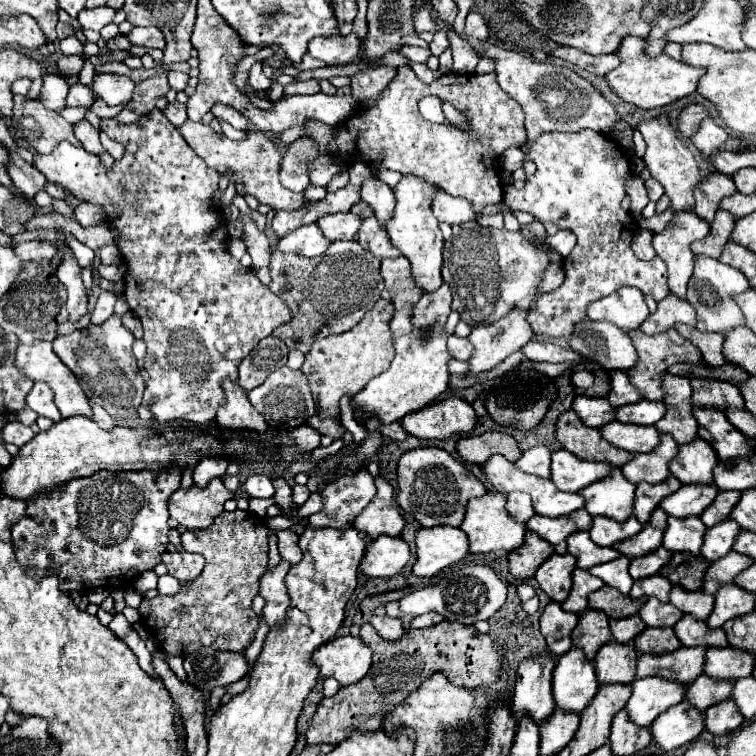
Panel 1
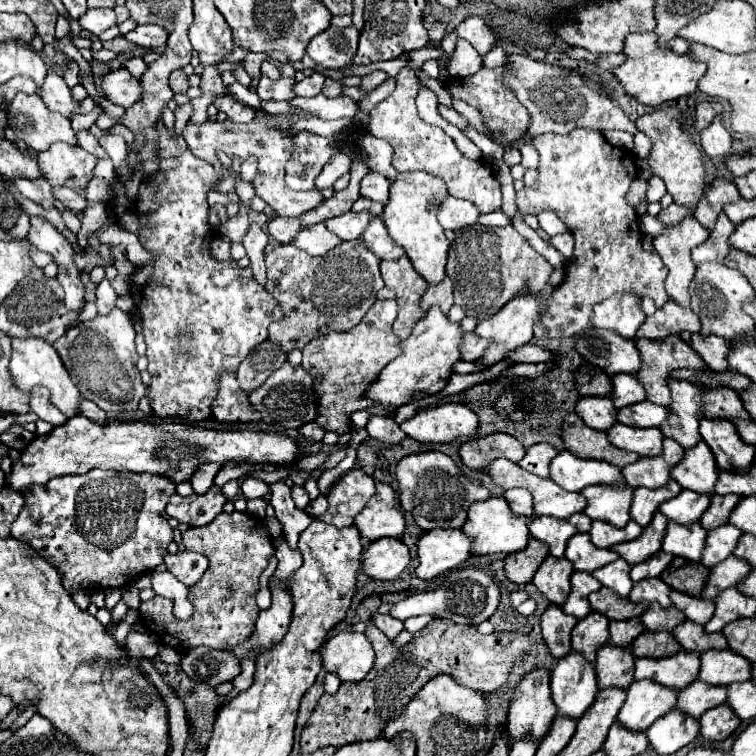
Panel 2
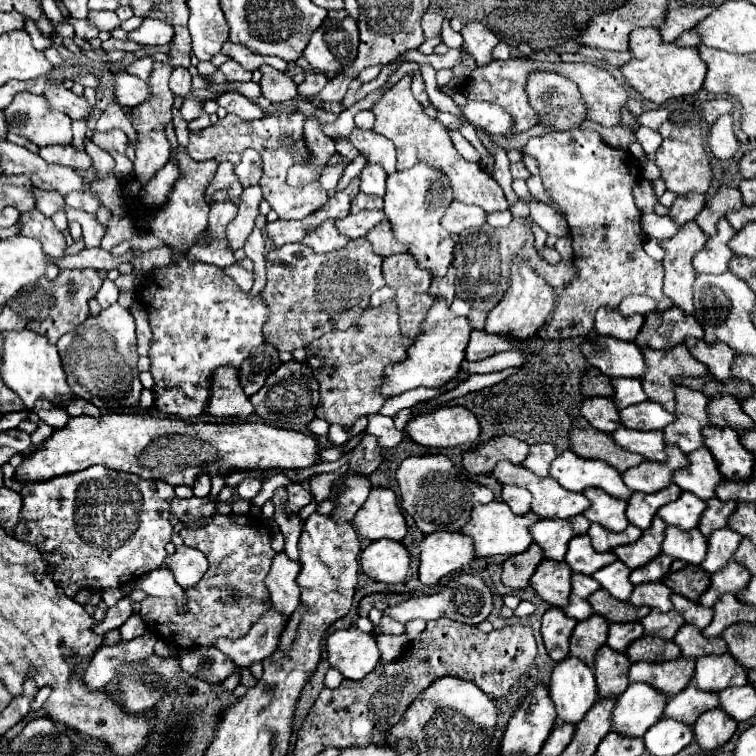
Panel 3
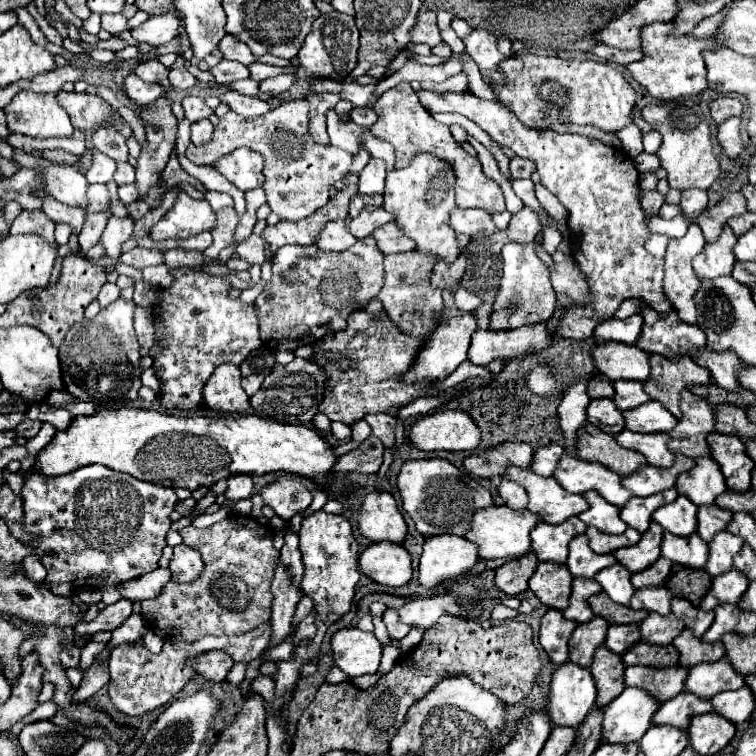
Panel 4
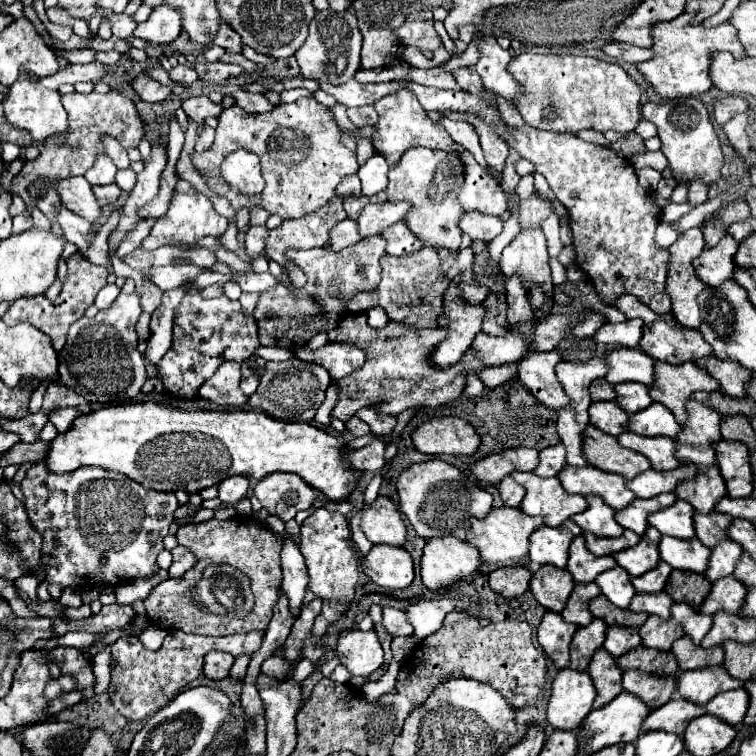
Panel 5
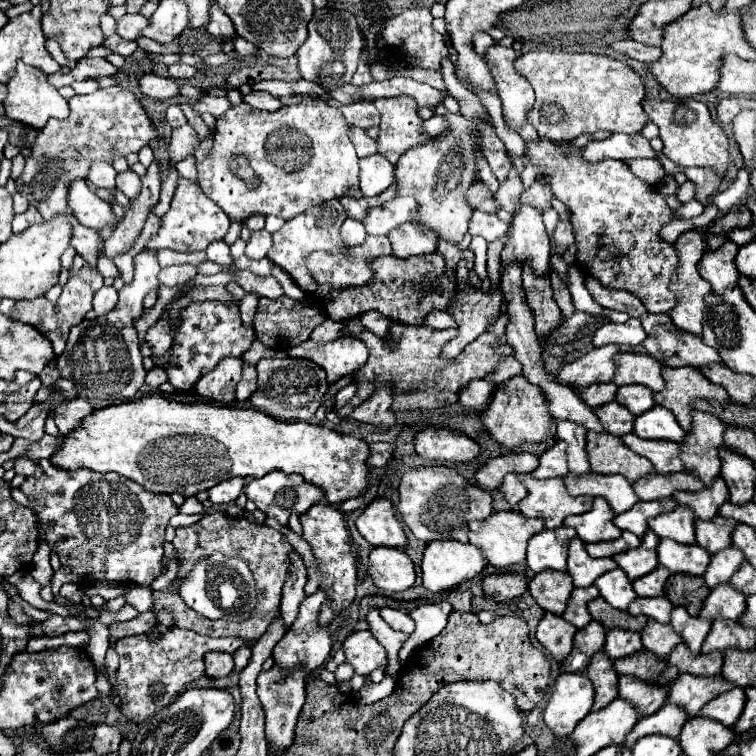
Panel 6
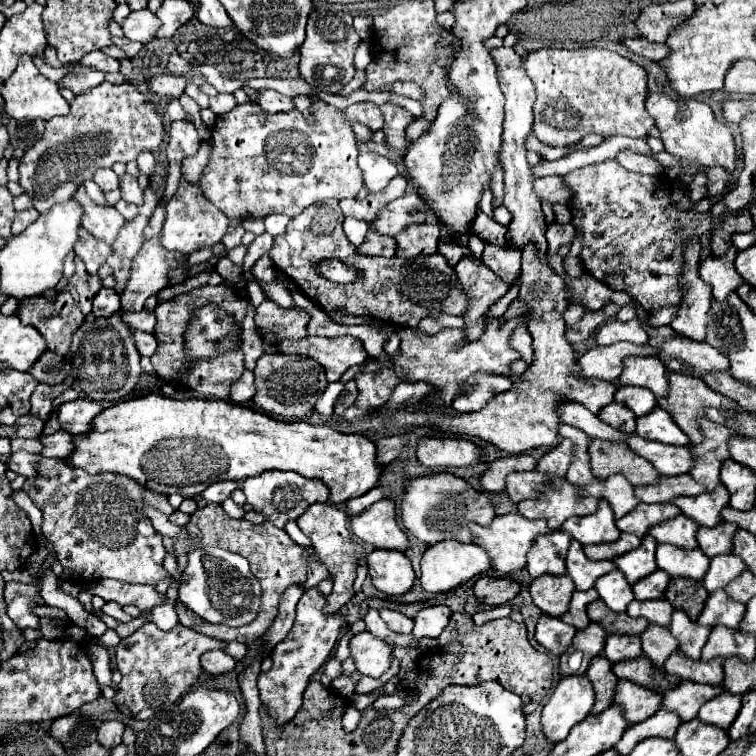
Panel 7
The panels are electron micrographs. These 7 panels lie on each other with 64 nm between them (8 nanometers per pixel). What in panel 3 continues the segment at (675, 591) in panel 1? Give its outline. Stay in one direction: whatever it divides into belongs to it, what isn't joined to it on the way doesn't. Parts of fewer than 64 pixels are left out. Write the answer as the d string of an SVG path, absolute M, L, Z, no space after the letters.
M672 594L672 604L684 616L684 620L688 624L694 624L694 626L698 626L698 628L704 630L712 622L714 610L708 608L708 606L692 602L692 600L688 600L688 598L680 596L680 594Z

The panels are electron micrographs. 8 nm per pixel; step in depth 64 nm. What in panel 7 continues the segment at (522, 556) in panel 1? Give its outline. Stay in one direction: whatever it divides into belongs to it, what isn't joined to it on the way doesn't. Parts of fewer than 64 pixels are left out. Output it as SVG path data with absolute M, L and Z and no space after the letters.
M484 576L474 584L474 594L480 602L488 606L500 606L500 604L510 602L514 596L518 596L520 588L522 586L516 580Z

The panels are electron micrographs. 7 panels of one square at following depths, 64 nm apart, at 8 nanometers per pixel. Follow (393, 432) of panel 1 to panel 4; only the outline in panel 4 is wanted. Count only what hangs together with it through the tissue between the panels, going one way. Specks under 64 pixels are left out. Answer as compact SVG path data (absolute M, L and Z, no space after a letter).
M368 414L364 420L370 424L372 434L378 436L386 448L394 446L394 442L396 442L396 436L394 436L396 418L388 416L388 414Z

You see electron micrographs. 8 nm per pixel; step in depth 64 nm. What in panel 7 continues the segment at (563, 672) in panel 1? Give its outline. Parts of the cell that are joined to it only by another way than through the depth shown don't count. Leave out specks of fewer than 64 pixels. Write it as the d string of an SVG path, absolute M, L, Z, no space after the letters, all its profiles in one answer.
M586 676L562 678L542 710L542 726L548 740L564 740L570 728L590 714L592 704L594 690Z

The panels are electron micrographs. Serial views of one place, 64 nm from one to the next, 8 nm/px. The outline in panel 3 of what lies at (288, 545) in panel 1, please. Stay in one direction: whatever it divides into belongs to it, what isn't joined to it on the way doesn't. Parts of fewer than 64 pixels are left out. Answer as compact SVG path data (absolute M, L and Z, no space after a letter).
M278 552L266 576L266 588L270 592L272 604L276 606L276 610L284 612L286 616L290 616L300 604L296 588L298 572L300 572L300 562L288 558L284 552Z

